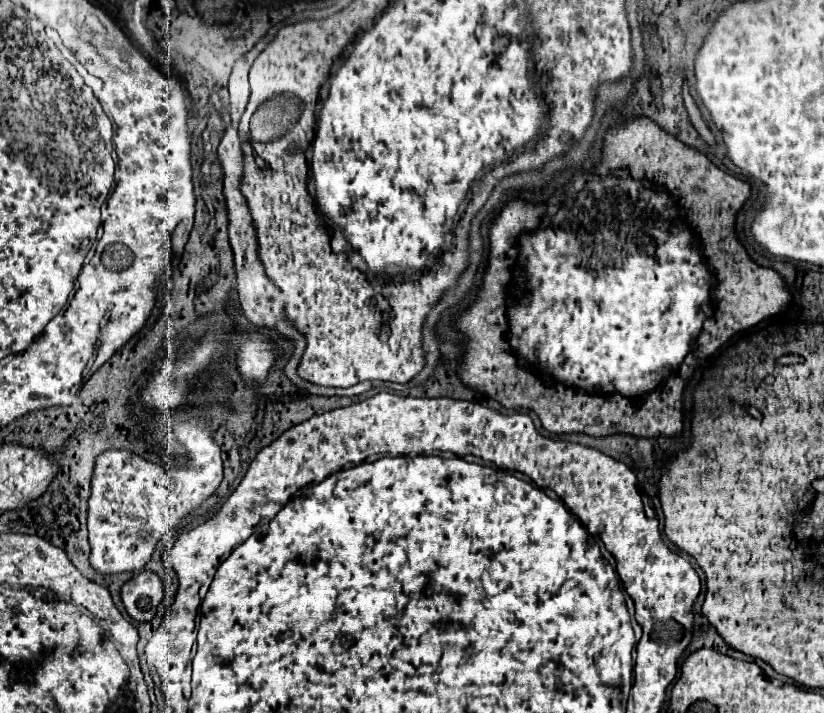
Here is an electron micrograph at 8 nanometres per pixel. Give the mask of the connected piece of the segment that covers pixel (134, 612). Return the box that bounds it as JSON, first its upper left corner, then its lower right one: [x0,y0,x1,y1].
[122,572,162,622]

